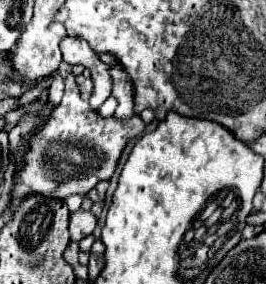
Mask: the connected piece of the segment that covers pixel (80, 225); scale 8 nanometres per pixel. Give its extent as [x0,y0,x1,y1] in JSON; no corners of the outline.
[70,211,96,241]

